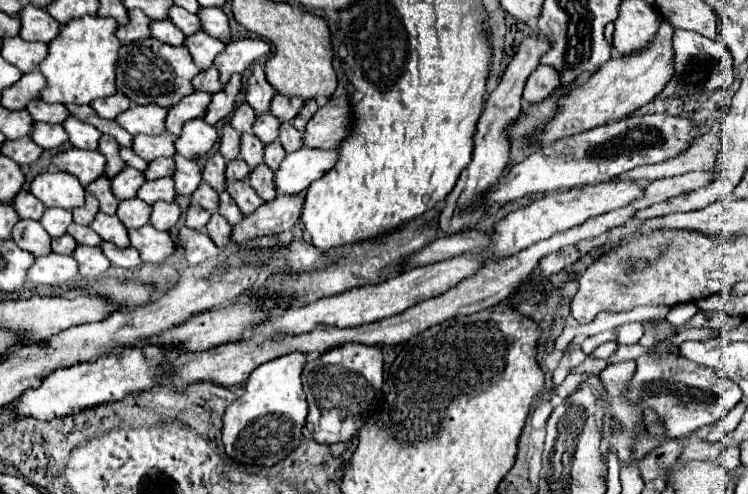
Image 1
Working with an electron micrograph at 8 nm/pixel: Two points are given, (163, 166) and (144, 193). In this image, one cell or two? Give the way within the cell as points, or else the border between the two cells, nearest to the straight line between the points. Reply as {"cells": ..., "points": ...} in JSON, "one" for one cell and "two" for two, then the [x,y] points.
{"cells":"two","points":[[146,179],[154,180],[162,177],[172,177]]}

